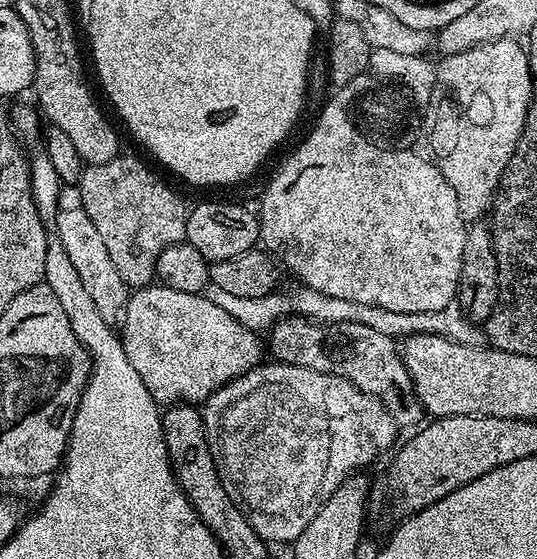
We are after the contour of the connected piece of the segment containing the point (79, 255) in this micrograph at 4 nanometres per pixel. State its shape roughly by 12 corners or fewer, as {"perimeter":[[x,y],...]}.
{"perimeter":[[83,206],[57,209],[66,248],[102,320],[119,323],[130,288]]}

